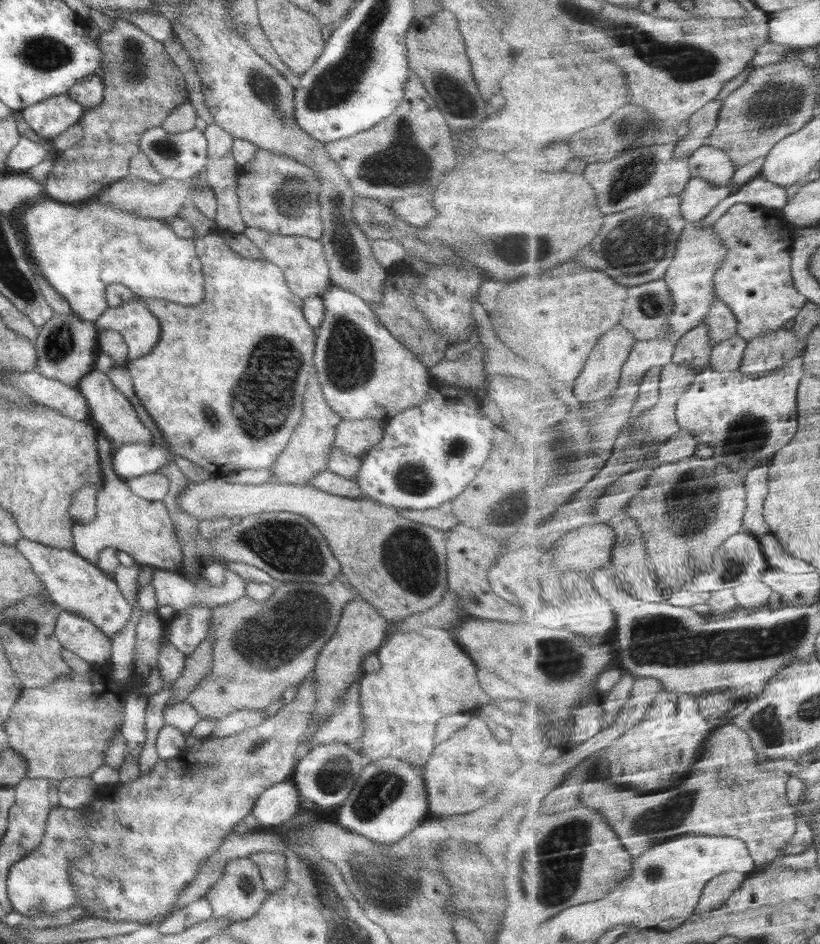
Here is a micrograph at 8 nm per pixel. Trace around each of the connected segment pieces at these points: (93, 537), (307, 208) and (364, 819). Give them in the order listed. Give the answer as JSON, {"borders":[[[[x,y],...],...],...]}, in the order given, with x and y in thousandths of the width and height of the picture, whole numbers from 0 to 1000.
{"borders":[[[[120,458],[118,474],[126,513],[118,523],[116,550],[107,555],[90,554],[88,558],[90,585],[106,595],[120,599],[121,588],[127,582],[141,582],[154,585],[170,600],[215,606],[222,597],[222,582],[217,577],[205,539],[199,531],[183,531],[166,525],[155,510],[139,500],[135,492],[140,472]]],[[[315,158],[305,172],[294,175],[289,186],[294,230],[302,240],[315,240],[338,249],[389,254],[394,247],[388,215],[390,197],[383,181],[367,172],[345,163]]],[[[476,801],[451,807],[443,814],[432,835],[412,856],[412,874],[463,894],[485,892],[517,871],[524,861],[517,826],[500,809]]]]}

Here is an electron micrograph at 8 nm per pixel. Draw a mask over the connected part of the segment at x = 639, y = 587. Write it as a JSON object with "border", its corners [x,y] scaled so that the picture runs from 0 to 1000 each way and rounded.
{"border":[[[766,538],[760,539],[760,542],[741,554],[752,564],[754,576],[749,581],[749,593],[745,601],[756,620],[772,632],[790,638],[807,638],[809,625],[804,622],[799,605],[793,597],[790,577],[788,577],[790,572],[782,556],[772,550],[772,547],[767,547]]]}

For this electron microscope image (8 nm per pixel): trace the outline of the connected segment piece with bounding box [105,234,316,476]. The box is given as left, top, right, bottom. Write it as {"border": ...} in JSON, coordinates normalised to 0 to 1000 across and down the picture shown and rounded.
{"border":[[[252,248],[237,255],[239,269],[246,280],[245,287],[249,288],[249,305],[251,305],[249,318],[241,324],[224,324],[193,316],[170,316],[167,311],[145,299],[138,299],[129,304],[128,315],[132,324],[141,325],[166,317],[173,317],[180,328],[194,339],[196,347],[195,360],[183,370],[183,373],[165,380],[156,380],[152,391],[157,394],[165,418],[215,481],[250,496],[261,504],[266,504],[266,502],[273,504],[276,496],[320,496],[320,494],[327,496],[327,494],[335,492],[344,477],[351,472],[359,453],[368,445],[368,417],[373,413],[378,394],[384,394],[380,377],[383,377],[385,350],[380,350],[373,343],[373,337],[368,333],[368,318],[363,314],[359,314],[340,282],[324,275],[302,275],[302,273],[290,271],[290,268],[285,267],[282,261],[273,256],[271,250],[266,250],[266,248]]]}

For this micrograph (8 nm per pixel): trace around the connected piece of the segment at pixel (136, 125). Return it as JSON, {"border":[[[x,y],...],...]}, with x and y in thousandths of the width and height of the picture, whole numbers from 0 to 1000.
{"border":[[[135,20],[135,30],[121,36],[122,53],[127,59],[124,72],[126,106],[122,112],[104,115],[96,133],[101,138],[99,155],[71,162],[65,181],[54,196],[57,208],[68,213],[96,216],[120,208],[134,194],[157,185],[157,172],[163,162],[171,161],[173,142],[182,137],[198,135],[200,126],[217,112],[229,107],[227,89],[215,69],[207,64],[202,48],[188,42],[162,23]]]}

